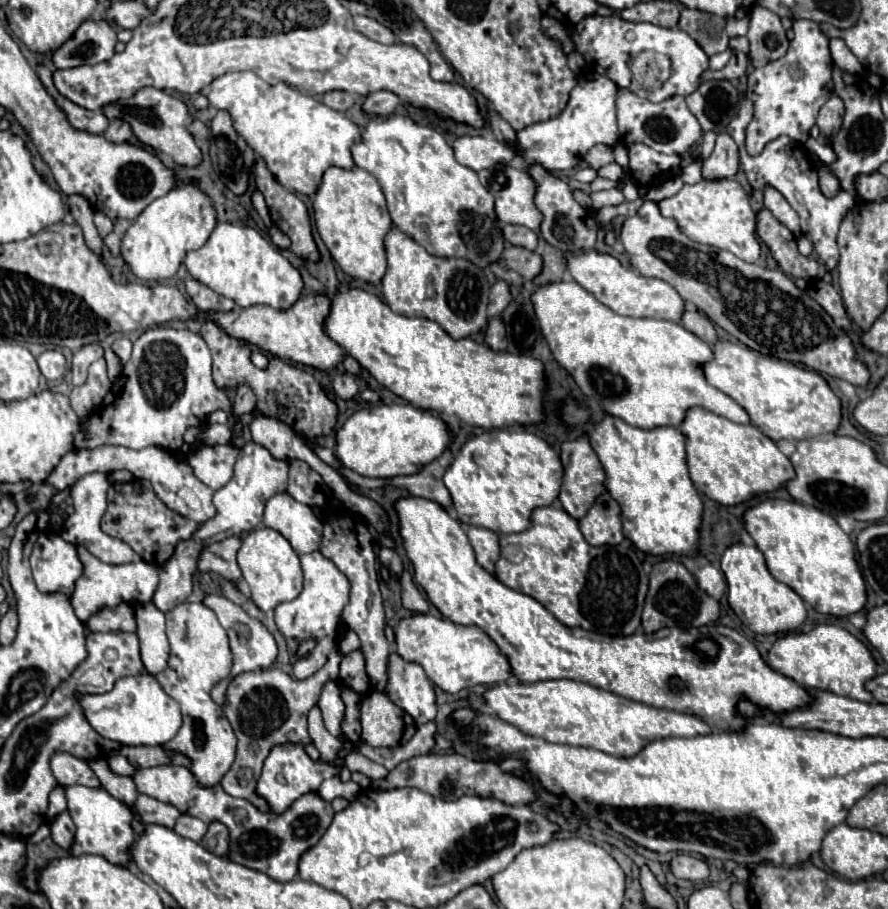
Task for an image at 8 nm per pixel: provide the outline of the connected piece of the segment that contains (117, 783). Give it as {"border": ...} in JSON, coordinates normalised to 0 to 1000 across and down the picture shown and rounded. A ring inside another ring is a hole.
{"border":[[[99,836],[99,843],[106,847],[106,851],[110,854],[113,862],[115,862],[124,873],[128,873],[128,878],[142,882],[144,887],[151,884],[155,871],[153,871],[153,865],[151,865],[149,856],[128,851],[128,849],[122,845],[119,836]]]}

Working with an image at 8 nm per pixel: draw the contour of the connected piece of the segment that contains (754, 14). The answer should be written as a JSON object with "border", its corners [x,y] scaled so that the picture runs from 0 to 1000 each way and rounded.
{"border":[[[854,4],[847,7],[845,11],[842,44],[845,44],[845,68],[849,75],[856,75],[867,66],[881,64],[887,55],[885,33],[878,20]]]}

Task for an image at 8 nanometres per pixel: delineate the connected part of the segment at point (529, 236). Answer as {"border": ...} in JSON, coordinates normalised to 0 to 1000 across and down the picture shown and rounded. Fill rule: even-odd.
{"border":[[[568,249],[565,255],[568,255],[568,262],[570,262],[574,268],[590,271],[592,275],[601,275],[604,268],[606,268],[604,257],[601,257],[597,251],[592,251],[592,249]]]}

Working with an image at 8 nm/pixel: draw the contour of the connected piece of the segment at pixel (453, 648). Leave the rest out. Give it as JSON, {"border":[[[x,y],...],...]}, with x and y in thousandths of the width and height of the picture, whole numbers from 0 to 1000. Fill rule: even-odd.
{"border":[[[484,675],[455,680],[446,691],[446,717],[477,735],[482,746],[502,761],[518,761],[536,752],[563,752],[577,744],[574,726],[561,715],[559,706],[538,689],[518,689]]]}

